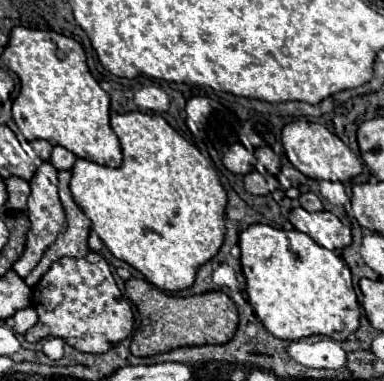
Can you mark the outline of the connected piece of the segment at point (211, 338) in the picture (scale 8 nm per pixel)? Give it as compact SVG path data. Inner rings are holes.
M131 278L125 282L127 298L137 306L141 324L151 326L151 336L143 336L141 332L133 336L131 354L133 356L155 356L161 352L169 352L185 346L203 346L203 344L227 344L237 332L237 308L233 300L217 290L207 294L197 294L189 298L175 298L149 284L147 280Z

